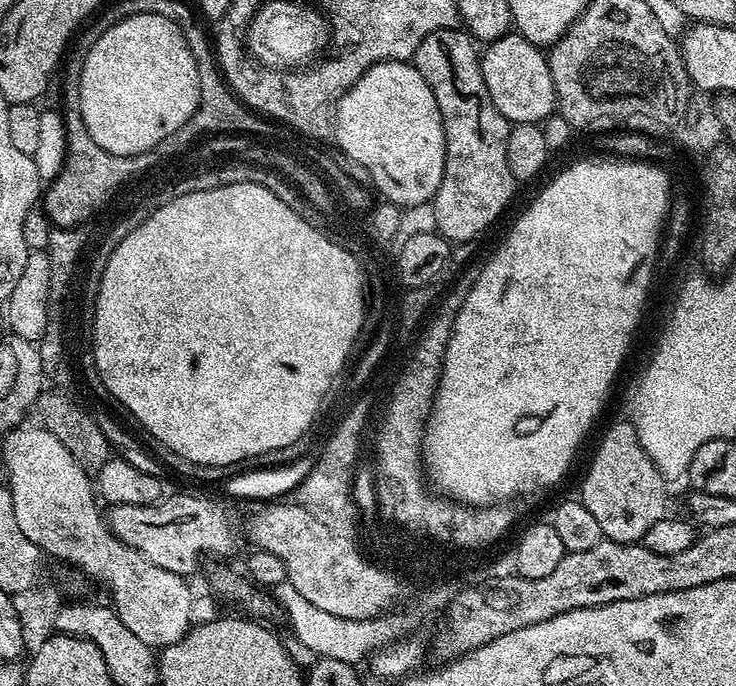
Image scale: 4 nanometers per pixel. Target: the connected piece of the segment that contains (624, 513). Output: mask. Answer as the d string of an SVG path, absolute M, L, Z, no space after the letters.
M627 419L612 424L604 432L592 461L588 464L588 473L584 476L584 485L578 492L578 498L594 514L598 526L602 526L604 539L619 544L634 544L643 541L646 530L654 522L665 519L664 507L668 504L666 477L650 462L646 450L638 442L638 434Z

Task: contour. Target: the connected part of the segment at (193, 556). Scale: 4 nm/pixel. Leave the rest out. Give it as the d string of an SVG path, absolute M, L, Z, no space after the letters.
M172 496L155 504L126 506L113 504L107 509L108 529L134 550L142 553L154 566L188 578L203 556L228 556L236 544L232 520L220 504L200 496Z

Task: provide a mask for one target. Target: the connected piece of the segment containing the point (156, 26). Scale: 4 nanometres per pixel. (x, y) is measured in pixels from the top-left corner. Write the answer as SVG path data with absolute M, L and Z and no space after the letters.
M157 12L134 14L112 24L88 48L80 79L80 109L90 138L110 154L135 156L153 151L167 135L191 119L200 101L200 67L183 30Z

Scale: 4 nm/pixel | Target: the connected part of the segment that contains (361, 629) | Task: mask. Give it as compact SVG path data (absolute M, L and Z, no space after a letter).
M288 581L274 588L272 596L281 611L286 612L291 633L313 649L319 657L335 658L347 664L357 665L361 663L360 660L365 661L377 649L395 643L411 631L409 620L398 614L399 612L385 613L374 619L350 619L329 614L326 610L319 610L303 598Z

